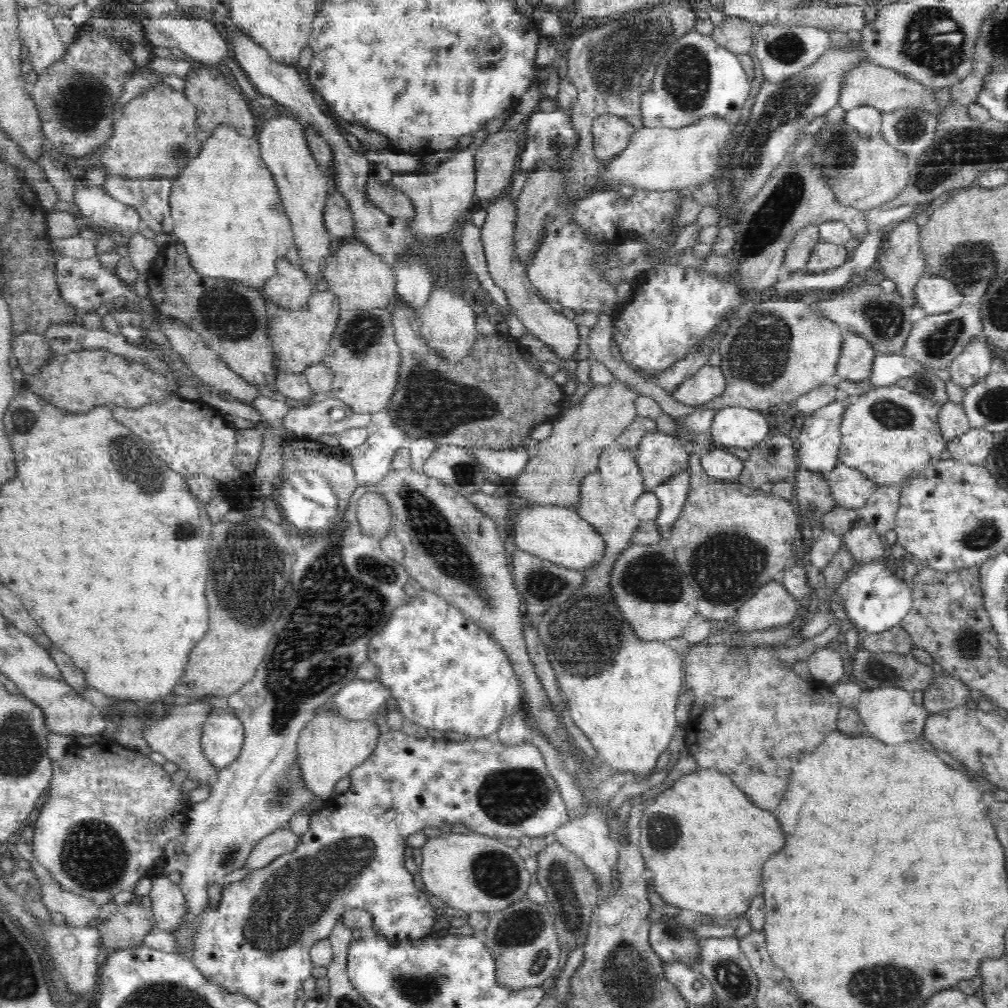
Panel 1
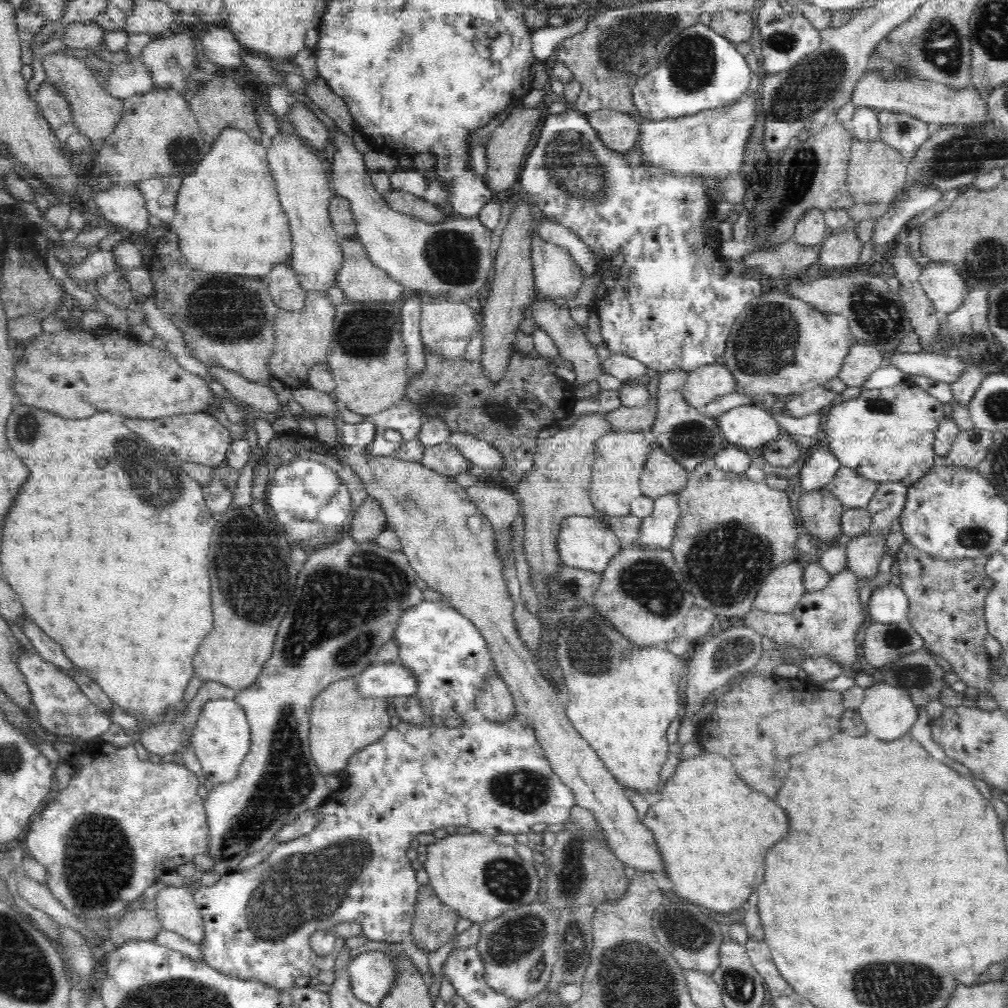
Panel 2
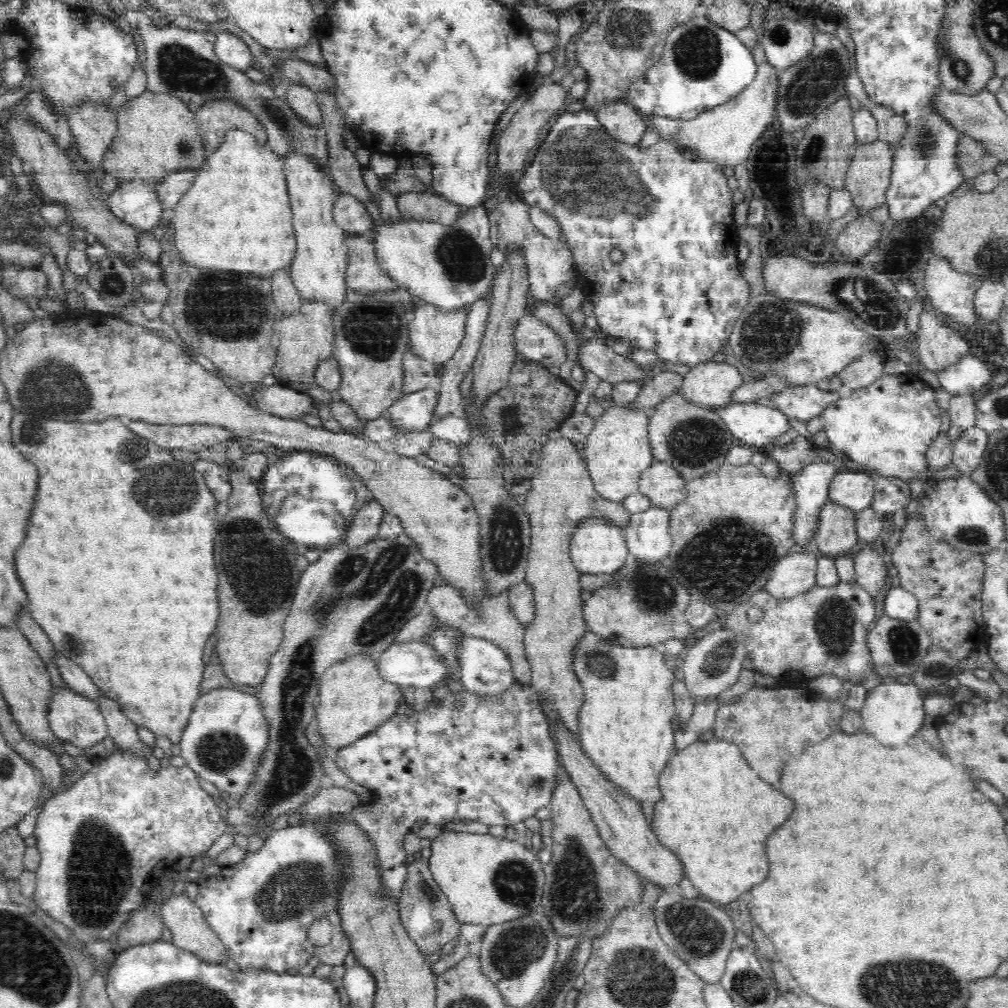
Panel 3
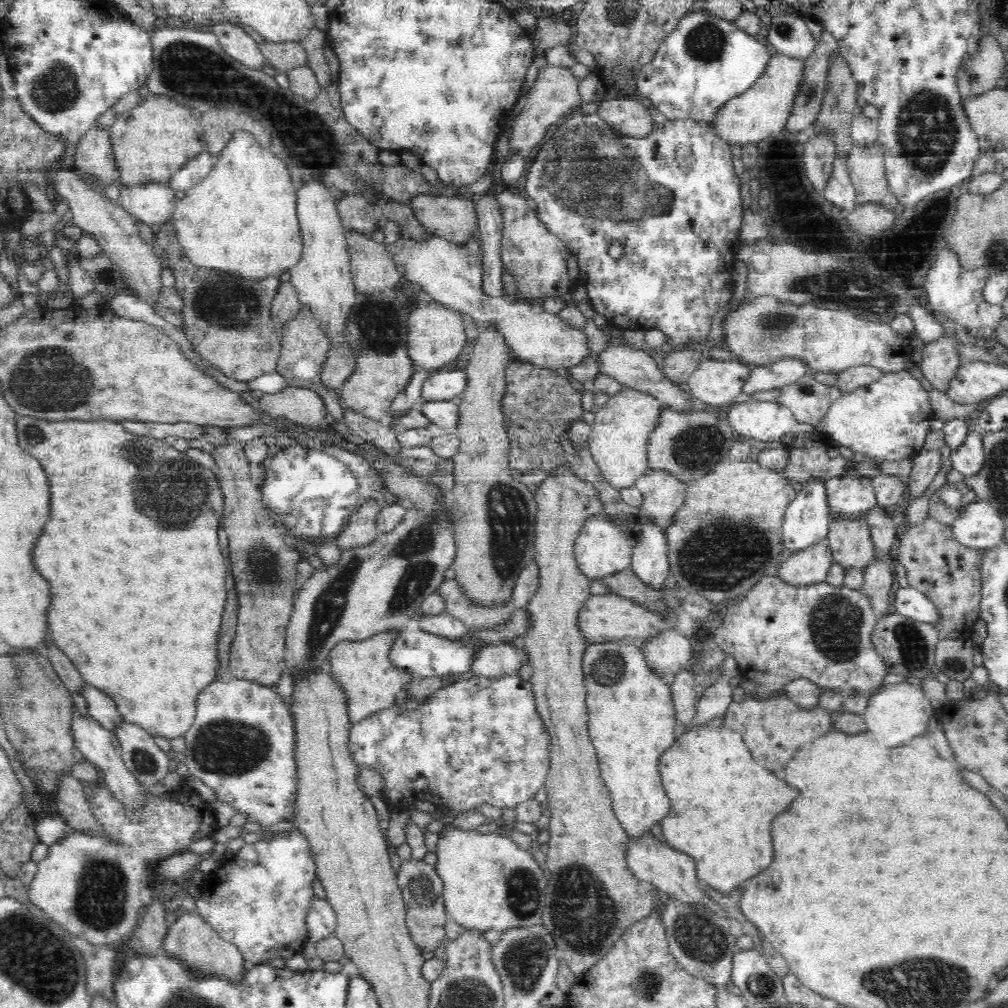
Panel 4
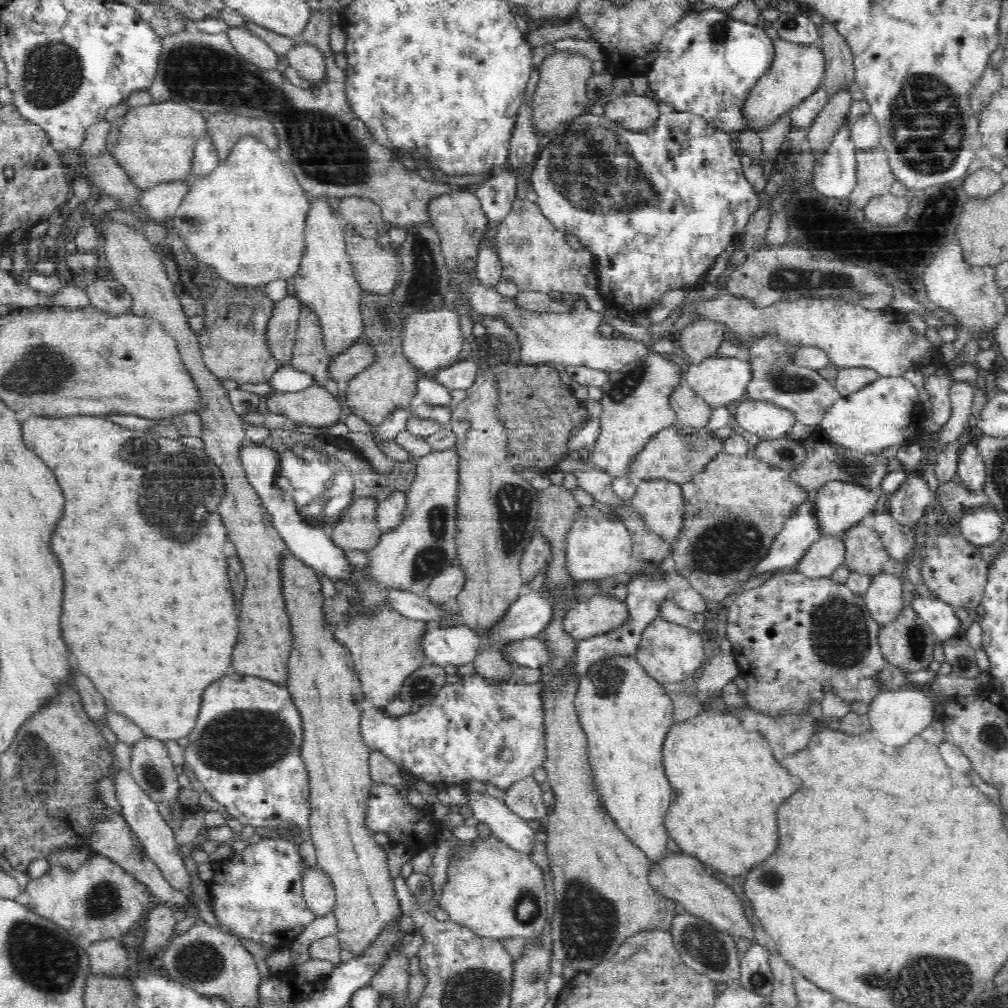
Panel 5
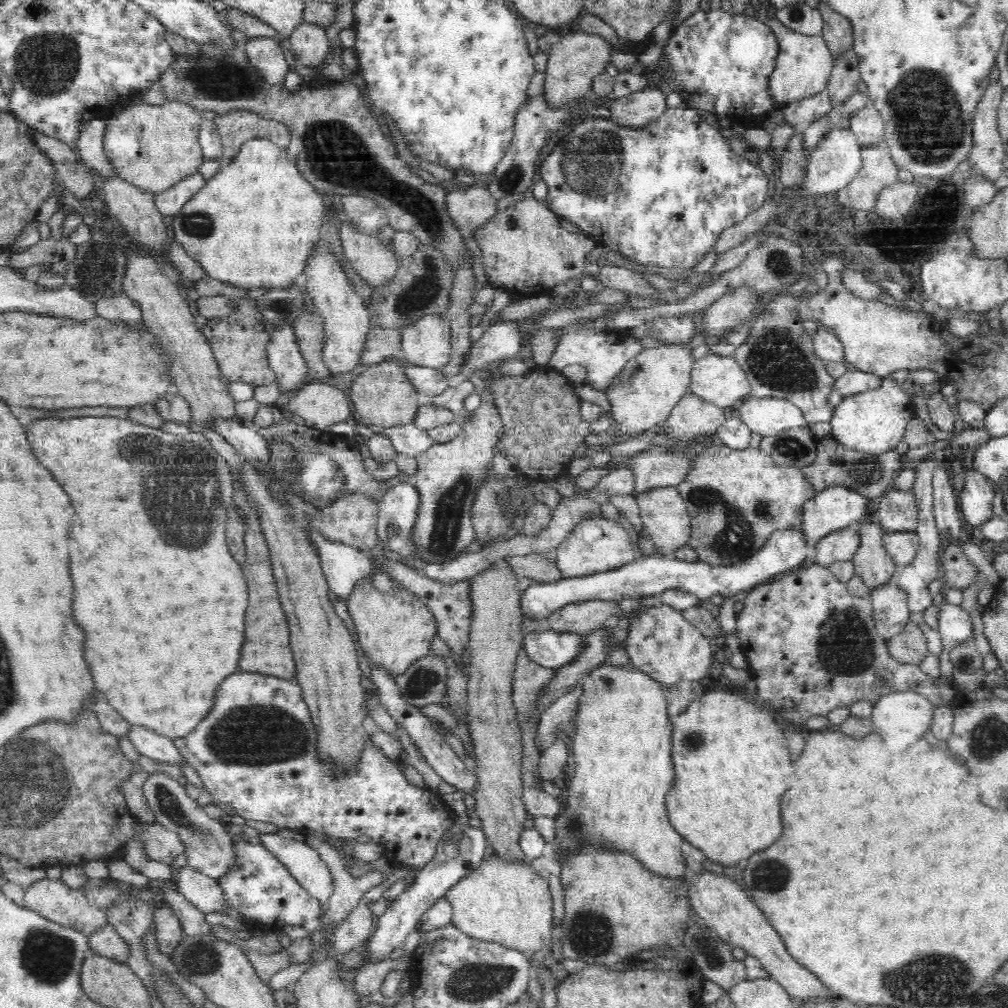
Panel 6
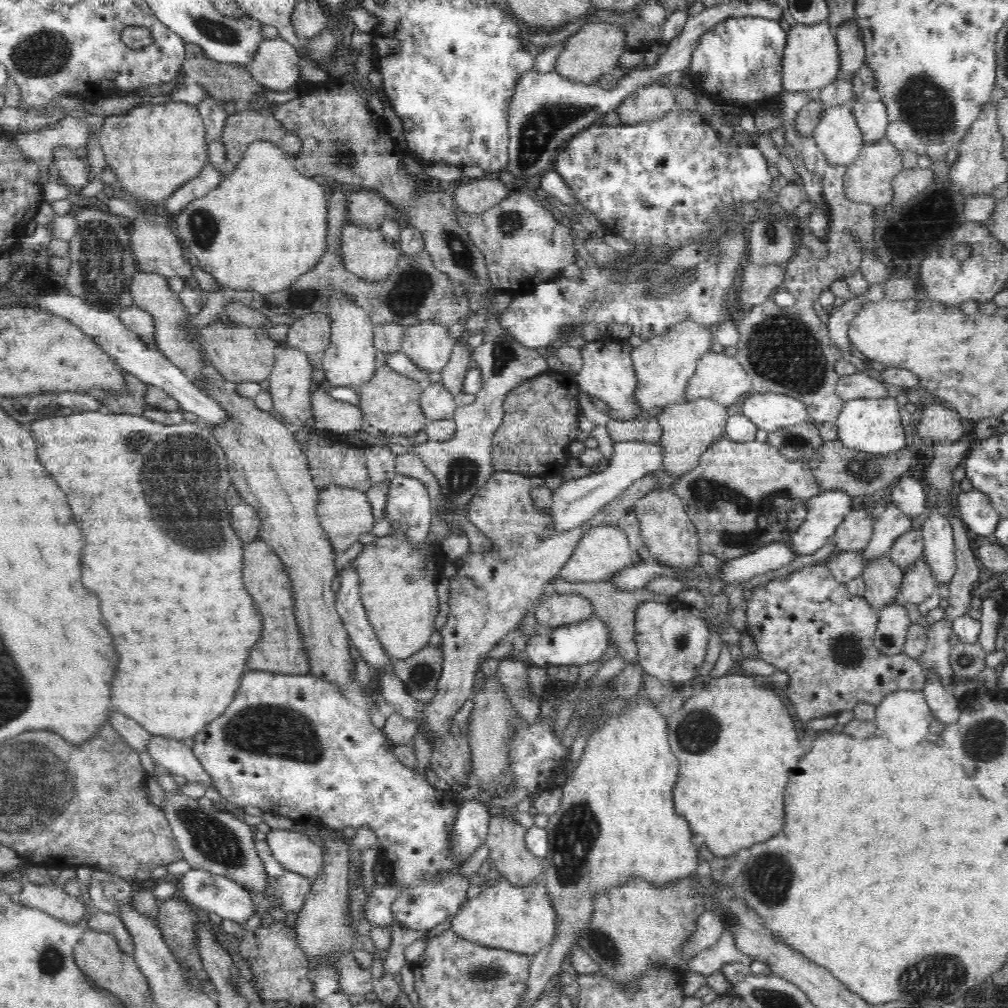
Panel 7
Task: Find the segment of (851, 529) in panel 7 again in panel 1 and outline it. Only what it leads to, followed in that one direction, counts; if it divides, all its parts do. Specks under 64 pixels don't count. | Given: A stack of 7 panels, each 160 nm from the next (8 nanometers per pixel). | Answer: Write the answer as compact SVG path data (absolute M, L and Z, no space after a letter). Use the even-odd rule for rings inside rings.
M780 580L766 582L734 616L738 632L750 635L767 629L789 626L801 608Z

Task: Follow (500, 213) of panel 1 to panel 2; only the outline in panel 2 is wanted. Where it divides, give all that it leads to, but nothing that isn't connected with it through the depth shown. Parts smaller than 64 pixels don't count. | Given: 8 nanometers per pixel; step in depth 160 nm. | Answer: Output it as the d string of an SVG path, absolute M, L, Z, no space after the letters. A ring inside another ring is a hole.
M539 299L537 306L534 306L530 310L529 315L537 315L537 317L534 317L537 328L550 336L554 344L556 344L560 356L564 358L564 360L572 362L573 371L576 374L575 382L583 383L583 385L586 386L586 384L590 384L592 380L595 380L598 375L602 374L600 366L602 361L598 359L596 349L594 349L590 341L586 339L586 334L580 329L581 325L572 320L567 305L556 305L552 301Z

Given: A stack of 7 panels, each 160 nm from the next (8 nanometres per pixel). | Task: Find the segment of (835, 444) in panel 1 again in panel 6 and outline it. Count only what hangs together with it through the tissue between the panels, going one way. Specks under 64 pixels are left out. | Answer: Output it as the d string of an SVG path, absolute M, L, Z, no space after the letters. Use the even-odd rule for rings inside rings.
M786 529L773 532L768 542L744 562L732 566L710 566L698 560L688 562L662 554L639 556L636 560L606 572L583 577L562 578L556 582L530 585L521 595L521 612L526 618L545 620L556 610L576 602L588 600L620 601L624 598L657 596L670 589L694 594L699 600L714 594L738 597L758 584L770 582L808 563L808 544L802 530Z

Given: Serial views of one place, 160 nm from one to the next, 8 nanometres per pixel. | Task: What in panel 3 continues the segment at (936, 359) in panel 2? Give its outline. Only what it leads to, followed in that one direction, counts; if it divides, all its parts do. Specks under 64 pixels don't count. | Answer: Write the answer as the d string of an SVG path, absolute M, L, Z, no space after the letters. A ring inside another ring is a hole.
M974 355L963 356L962 360L946 367L945 370L935 372L943 390L951 396L970 393L978 398L990 389L992 372L984 361Z

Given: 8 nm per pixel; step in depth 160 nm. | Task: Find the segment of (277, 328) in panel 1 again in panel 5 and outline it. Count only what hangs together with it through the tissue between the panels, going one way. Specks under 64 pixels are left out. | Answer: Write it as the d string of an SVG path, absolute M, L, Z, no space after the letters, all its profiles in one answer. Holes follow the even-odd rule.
M304 306L299 314L297 335L289 365L300 372L310 374L318 386L337 396L338 387L329 377L330 363L330 356L325 351L318 315Z

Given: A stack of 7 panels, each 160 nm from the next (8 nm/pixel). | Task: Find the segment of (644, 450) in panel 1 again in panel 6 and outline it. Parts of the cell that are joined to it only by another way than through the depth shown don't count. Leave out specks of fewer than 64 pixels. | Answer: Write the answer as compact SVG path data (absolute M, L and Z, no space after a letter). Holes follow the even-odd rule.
M660 487L652 491L634 494L644 529L650 535L650 541L658 549L659 554L671 556L677 548L684 547L691 535L691 518L684 499L676 487Z

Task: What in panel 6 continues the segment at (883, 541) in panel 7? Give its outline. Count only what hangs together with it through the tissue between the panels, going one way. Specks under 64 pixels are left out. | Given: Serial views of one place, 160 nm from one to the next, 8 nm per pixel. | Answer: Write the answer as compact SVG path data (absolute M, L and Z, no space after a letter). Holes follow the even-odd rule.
M891 488L883 494L876 510L882 534L914 531L918 524L917 504L916 495L912 491Z

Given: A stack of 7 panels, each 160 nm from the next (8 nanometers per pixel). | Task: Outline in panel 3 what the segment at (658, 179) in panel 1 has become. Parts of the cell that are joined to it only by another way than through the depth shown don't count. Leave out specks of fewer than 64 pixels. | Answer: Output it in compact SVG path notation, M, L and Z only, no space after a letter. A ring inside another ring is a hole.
M772 64L757 66L754 80L738 96L720 106L701 112L697 118L688 122L670 120L652 115L651 123L660 135L660 141L672 141L682 149L692 149L701 154L706 161L718 162L724 166L744 164L752 144L762 136L772 120L776 120L777 88L780 86L780 72Z

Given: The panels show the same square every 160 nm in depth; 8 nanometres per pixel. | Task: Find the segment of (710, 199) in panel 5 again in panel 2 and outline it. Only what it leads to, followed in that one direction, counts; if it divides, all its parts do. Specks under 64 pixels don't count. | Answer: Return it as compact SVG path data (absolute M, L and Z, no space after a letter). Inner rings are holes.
M569 109L560 114L552 114L546 118L546 124L542 126L540 138L534 146L534 150L530 152L524 168L519 175L519 182L522 189L530 195L530 198L535 202L535 206L539 214L552 219L554 222L560 223L562 226L569 228L582 242L586 243L592 254L600 258L602 262L612 262L614 254L622 252L626 258L626 264L622 266L618 278L606 278L600 282L600 286L595 290L593 303L597 306L598 317L601 325L601 335L603 336L603 344L612 351L620 354L636 358L645 364L650 370L650 373L663 373L673 370L692 371L695 368L712 364L716 358L722 356L725 351L726 341L730 336L733 324L737 322L737 316L761 295L760 286L748 286L742 278L738 276L728 276L730 270L722 262L720 262L720 244L718 238L710 238L702 234L702 224L706 222L706 218L710 218L710 212L715 212L710 208L710 198L706 194L706 188L702 184L702 180L696 176L674 176L674 172L668 172L666 169L656 169L654 166L640 166L640 168L630 168L624 160L622 154L606 148L596 130L590 125L589 117L584 113Z

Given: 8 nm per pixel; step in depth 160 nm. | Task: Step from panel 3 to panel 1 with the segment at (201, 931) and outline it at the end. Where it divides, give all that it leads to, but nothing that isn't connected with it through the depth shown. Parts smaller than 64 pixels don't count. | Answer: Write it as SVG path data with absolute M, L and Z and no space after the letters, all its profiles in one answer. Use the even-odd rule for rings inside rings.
M157 874L149 892L155 927L163 931L176 931L184 926L188 904L181 888L171 882L165 874Z

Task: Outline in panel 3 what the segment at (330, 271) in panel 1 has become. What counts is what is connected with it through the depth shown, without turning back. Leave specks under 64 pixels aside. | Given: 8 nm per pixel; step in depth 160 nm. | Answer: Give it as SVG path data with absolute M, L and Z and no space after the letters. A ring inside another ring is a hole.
M349 234L345 243L349 250L346 275L348 288L371 297L399 288L399 284L378 265L374 245L366 234Z

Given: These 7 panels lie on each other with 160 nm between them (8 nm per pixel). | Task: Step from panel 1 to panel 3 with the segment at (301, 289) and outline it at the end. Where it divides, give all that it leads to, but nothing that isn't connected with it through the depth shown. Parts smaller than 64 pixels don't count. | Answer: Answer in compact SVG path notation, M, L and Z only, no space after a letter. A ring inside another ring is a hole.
M284 269L276 270L271 279L271 293L281 316L291 315L300 310L304 300L300 297L292 277Z

